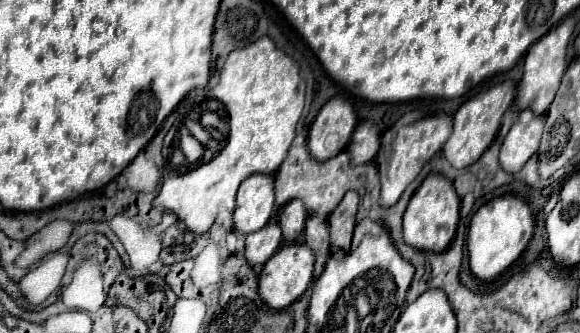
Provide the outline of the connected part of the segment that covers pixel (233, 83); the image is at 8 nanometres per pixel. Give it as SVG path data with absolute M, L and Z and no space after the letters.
M264 36L248 48L230 52L220 70L218 84L210 96L196 106L204 126L228 132L224 148L210 160L186 174L164 174L164 184L154 198L154 208L176 214L176 218L196 236L206 234L222 212L232 214L236 208L238 186L250 174L274 174L286 160L294 140L296 122L304 108L304 80L296 62Z

